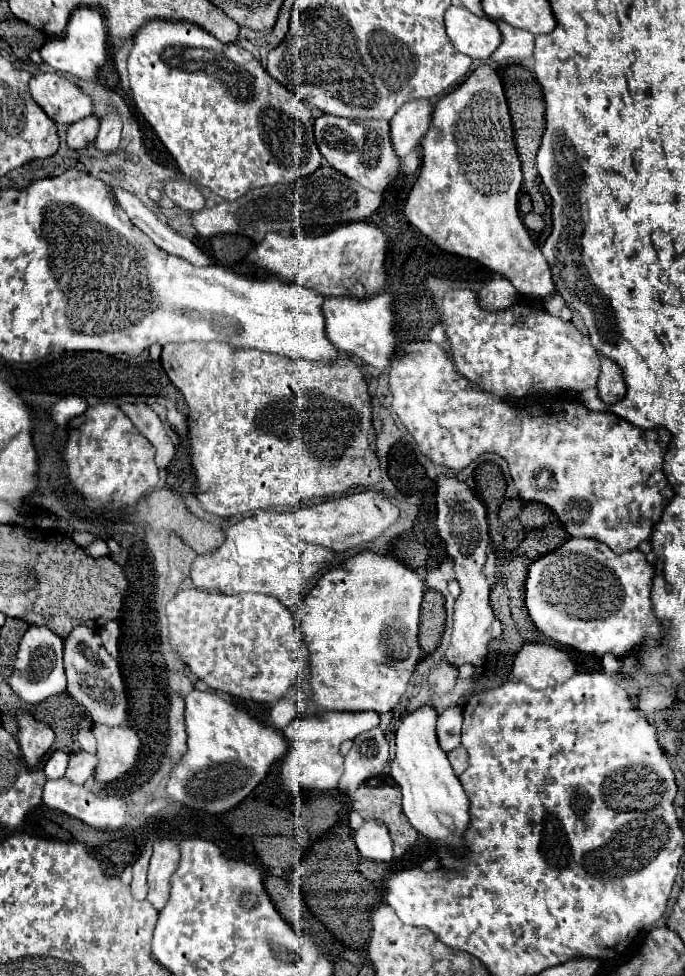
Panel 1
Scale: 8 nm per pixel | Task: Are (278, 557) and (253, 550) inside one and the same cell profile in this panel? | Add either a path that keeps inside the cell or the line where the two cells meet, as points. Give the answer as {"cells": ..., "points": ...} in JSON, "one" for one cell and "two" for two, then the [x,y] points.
{"cells":"one","points":[[269,552]]}

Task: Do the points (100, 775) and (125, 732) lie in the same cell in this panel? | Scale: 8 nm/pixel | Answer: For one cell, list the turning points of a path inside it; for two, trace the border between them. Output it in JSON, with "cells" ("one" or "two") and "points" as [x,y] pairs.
{"cells":"one","points":[[112,754]]}

